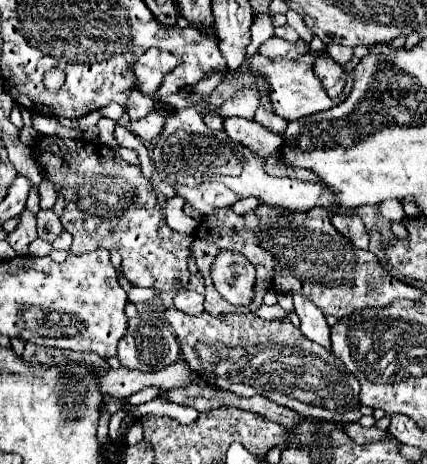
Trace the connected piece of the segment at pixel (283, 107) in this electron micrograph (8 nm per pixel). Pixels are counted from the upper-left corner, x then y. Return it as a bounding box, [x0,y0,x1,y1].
[247,51,357,121]

